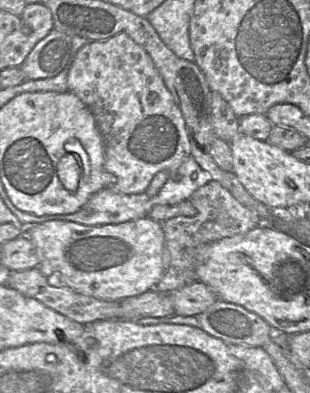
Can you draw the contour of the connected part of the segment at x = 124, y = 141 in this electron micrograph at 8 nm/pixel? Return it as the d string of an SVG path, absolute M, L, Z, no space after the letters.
M119 33L117 35L114 35L111 38L103 40L103 41L89 41L83 47L81 47L79 49L79 51L77 52L77 54L73 60L73 63L71 65L71 68L69 70L68 78L67 78L67 85L68 85L68 91L74 93L77 97L79 97L81 99L81 101L83 103L85 103L87 105L87 107L91 110L91 112L94 115L94 118L96 120L98 129L101 133L102 140L103 140L103 146L104 146L104 166L105 166L106 171L114 177L114 184L112 186L106 187L106 188L112 188L112 189L114 189L120 193L123 193L123 194L143 193L146 191L151 180L158 172L163 171L163 170L167 170L169 172L171 172L172 170L176 170L184 160L186 160L188 157L191 157L191 146L190 146L190 142L188 139L188 134L185 129L184 117L182 115L181 110L179 109L179 106L177 105L177 103L176 103L175 99L173 98L172 94L170 93L170 91L165 86L164 81L163 81L161 75L159 74L159 72L157 71L149 54L140 45L138 45L135 41L133 41L127 34Z

